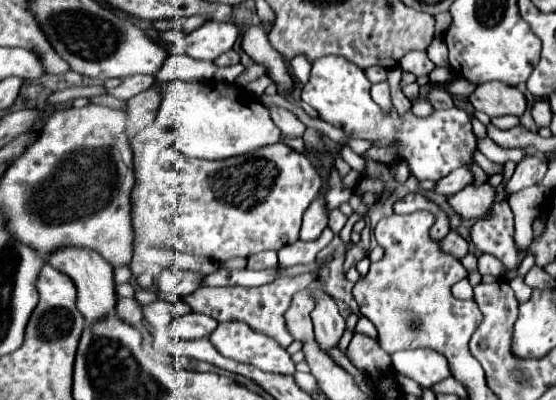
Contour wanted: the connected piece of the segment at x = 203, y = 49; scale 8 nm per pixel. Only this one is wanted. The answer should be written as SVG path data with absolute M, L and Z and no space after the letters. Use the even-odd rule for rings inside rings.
M206 22L198 30L186 34L186 54L196 60L214 60L234 48L238 28L232 22Z

